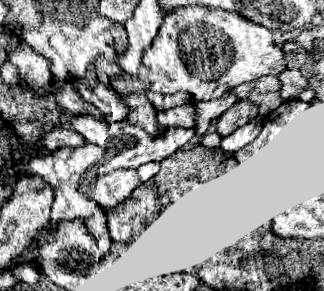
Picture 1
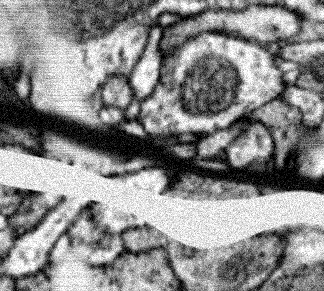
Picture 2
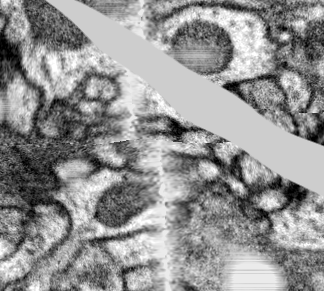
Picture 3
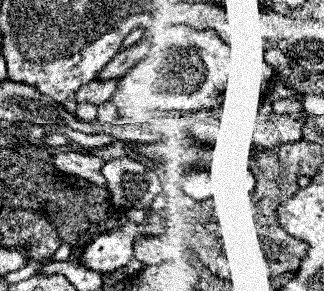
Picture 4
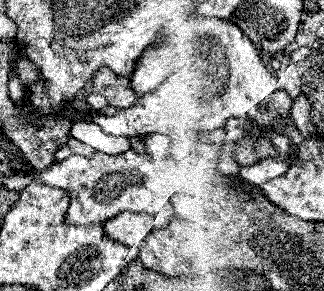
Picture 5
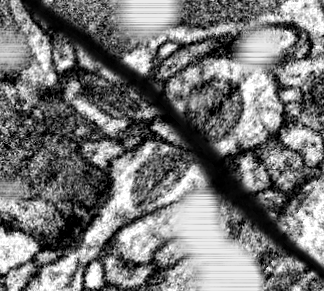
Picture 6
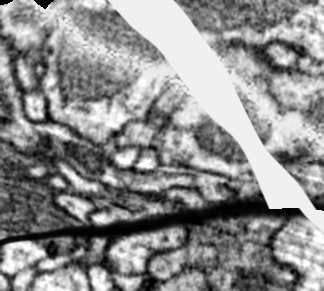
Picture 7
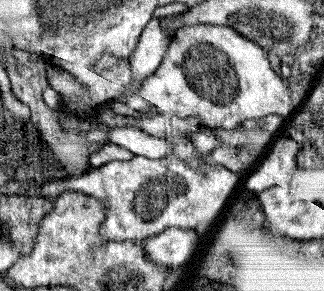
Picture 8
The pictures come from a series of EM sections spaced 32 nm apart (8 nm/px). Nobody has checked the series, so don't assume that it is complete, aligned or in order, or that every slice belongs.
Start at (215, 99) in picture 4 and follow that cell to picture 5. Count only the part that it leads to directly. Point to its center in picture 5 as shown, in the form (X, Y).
(205, 73)

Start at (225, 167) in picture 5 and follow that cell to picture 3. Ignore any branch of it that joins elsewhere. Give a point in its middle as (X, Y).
(111, 204)

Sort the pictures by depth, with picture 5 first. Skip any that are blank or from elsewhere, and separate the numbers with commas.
5, 8, 1, 3, 2, 6, 7, 4

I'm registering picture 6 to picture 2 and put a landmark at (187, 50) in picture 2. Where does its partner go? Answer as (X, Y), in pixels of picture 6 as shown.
(192, 72)

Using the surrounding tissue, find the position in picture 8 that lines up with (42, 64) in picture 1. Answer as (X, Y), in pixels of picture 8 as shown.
(85, 92)

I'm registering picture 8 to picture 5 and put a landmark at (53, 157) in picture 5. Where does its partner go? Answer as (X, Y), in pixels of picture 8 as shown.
(89, 162)

